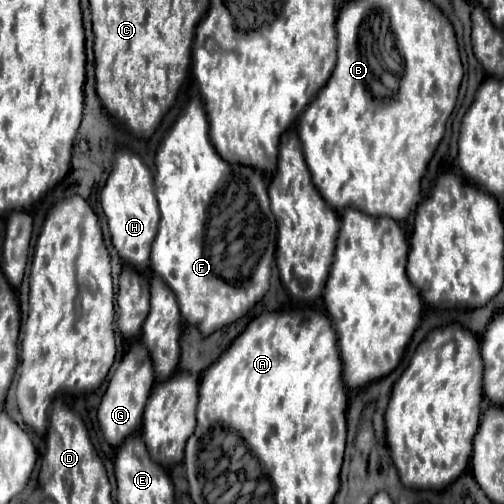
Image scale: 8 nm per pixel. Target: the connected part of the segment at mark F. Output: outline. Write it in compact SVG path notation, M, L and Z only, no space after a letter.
M190 100L156 152L154 184L156 184L156 200L158 200L158 208L160 208L160 228L158 228L158 236L152 244L152 260L150 260L152 272L156 276L160 276L164 280L164 284L176 294L184 322L190 326L196 326L202 332L202 336L210 336L216 330L240 320L256 302L260 302L264 298L264 294L270 288L270 270L272 270L272 262L274 262L274 252L276 252L276 220L274 220L274 216L270 212L270 204L268 204L268 178L260 176L260 172L252 172L252 168L240 168L240 166L228 164L226 160L220 160L220 156L216 154L216 150L212 148L210 140L208 140L208 118L206 118L204 106L200 100Z

